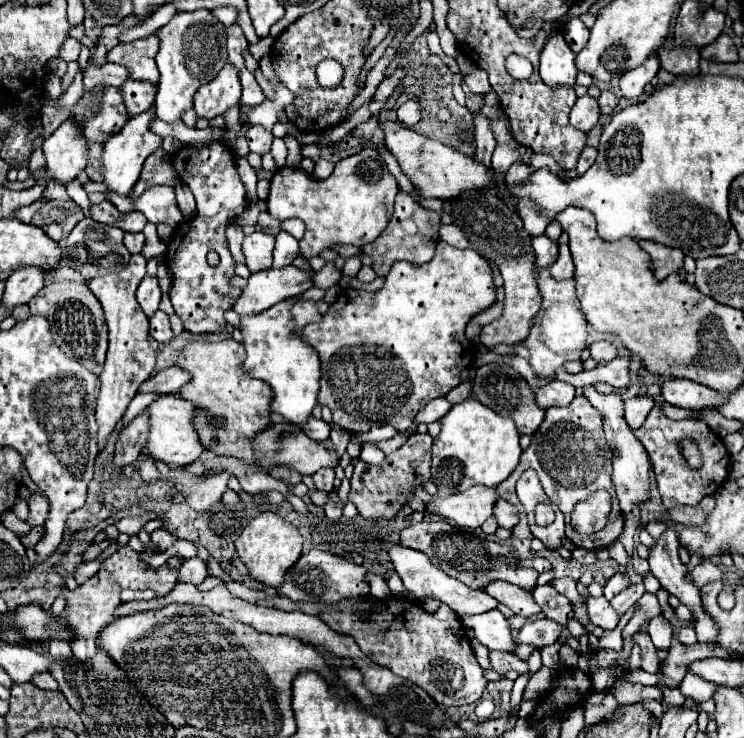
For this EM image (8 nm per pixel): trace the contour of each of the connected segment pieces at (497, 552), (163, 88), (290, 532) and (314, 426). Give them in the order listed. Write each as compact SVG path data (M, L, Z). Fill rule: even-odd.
M445 521L415 523L415 525L405 527L401 531L401 545L425 553L433 563L437 563L451 577L463 581L471 589L483 589L487 583L501 579L501 581L507 581L507 583L513 583L513 585L519 585L527 591L531 591L535 587L537 575L539 575L533 567L519 567L517 557L511 549L499 545L497 541L489 541L483 537L479 537L479 541L477 541L477 537L473 533L451 527Z
M199 9L193 13L177 13L165 27L157 33L161 47L157 53L157 67L161 73L159 87L157 87L157 103L155 113L161 121L175 123L181 115L193 107L193 95L197 89L223 69L227 63L227 49L225 49L225 25L215 19L207 9Z
M257 513L257 517L251 517L247 527L241 531L239 539L235 541L235 549L239 559L249 567L253 579L277 587L283 583L285 571L301 557L301 543L303 539L299 531L277 513Z
M311 417L311 419L307 421L307 425L303 427L303 431L305 431L313 441L325 441L325 439L329 439L331 427L329 427L325 421Z

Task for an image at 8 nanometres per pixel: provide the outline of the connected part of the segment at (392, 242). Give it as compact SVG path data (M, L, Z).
M399 193L395 197L395 211L393 211L393 217L389 221L389 225L385 227L385 231L377 237L377 241L371 241L369 245L365 245L361 251L363 255L369 255L373 259L373 271L377 275L387 275L391 265L395 261L409 261L409 263L427 263L433 253L435 253L435 245L439 241L439 215L435 211L427 211L423 209L411 195L407 193Z

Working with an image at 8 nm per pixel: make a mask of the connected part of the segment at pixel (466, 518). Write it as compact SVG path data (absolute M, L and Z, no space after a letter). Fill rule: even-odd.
M473 485L473 487L469 487L463 493L455 493L455 495L447 495L447 497L439 497L439 495L431 497L431 501L425 503L425 511L433 513L433 515L439 515L445 521L451 521L451 523L455 523L459 527L477 529L491 517L493 505L495 505L497 499L499 499L499 495L497 495L495 489L487 489L483 485Z

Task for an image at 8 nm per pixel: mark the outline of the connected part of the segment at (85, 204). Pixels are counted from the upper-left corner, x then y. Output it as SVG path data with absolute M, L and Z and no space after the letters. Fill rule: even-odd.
M75 179L75 181L71 181L69 185L65 185L65 189L67 189L67 193L69 193L69 197L81 207L84 212L84 216L90 218L89 213L89 205L90 201L87 199L87 191L83 189L83 183L79 181L79 179Z

